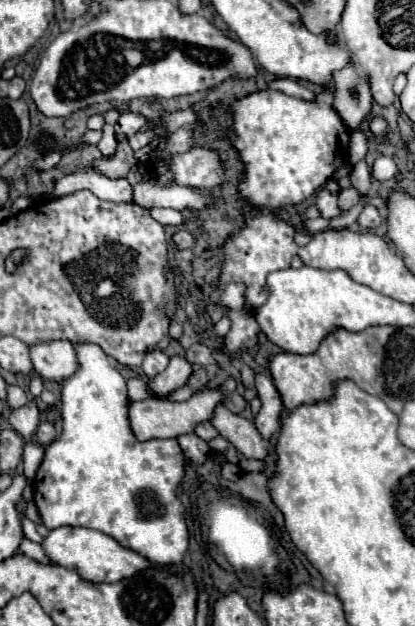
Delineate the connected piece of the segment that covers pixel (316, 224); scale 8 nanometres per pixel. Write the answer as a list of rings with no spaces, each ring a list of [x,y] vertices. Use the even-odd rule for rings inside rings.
[[[318,217],[316,219],[309,219],[303,223],[304,229],[308,234],[313,235],[320,231],[326,230],[329,228],[327,227],[327,219],[323,217]]]

